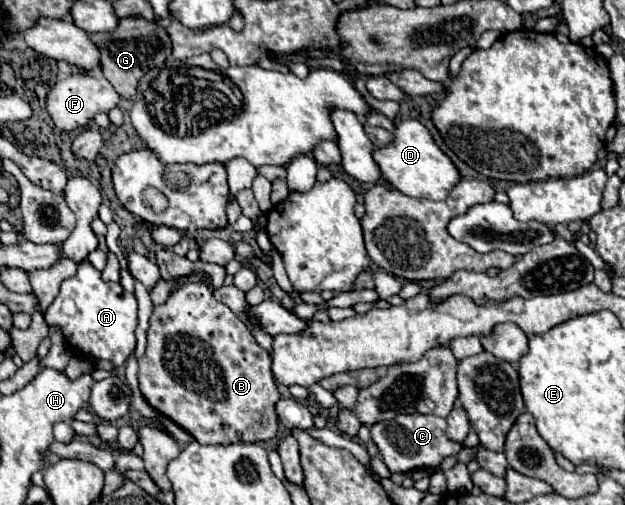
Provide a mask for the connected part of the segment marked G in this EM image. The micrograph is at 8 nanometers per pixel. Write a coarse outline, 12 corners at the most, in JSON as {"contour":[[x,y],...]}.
{"contour":[[122,18],[90,34],[102,72],[124,100],[172,54],[164,26]]}

